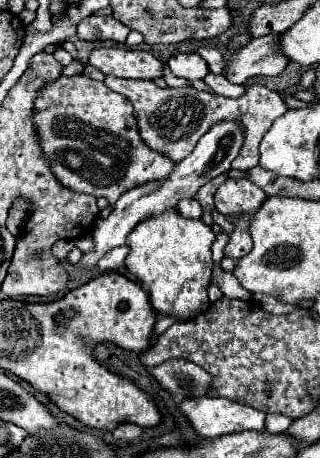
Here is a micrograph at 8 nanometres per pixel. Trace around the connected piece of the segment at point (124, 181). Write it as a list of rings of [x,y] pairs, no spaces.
[[[84,74],[70,78],[60,76],[60,80],[54,80],[52,84],[40,88],[40,96],[36,96],[34,100],[32,122],[42,154],[48,160],[52,174],[56,174],[56,180],[68,190],[92,194],[96,198],[104,196],[110,206],[114,206],[114,202],[130,188],[136,188],[144,182],[162,180],[172,174],[174,162],[148,148],[140,138],[140,130],[132,114],[132,102],[126,96],[112,92],[104,82],[96,82]]]

